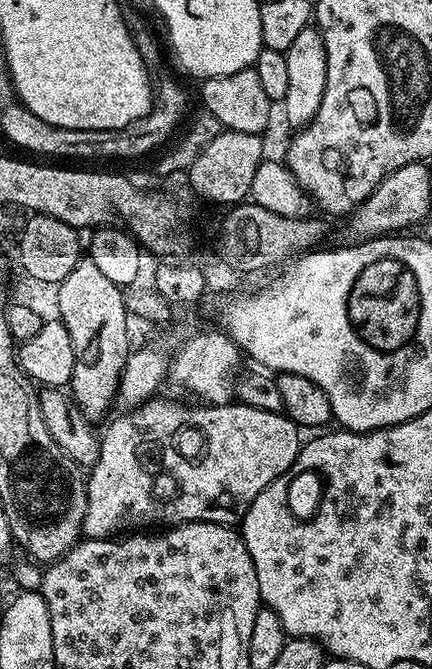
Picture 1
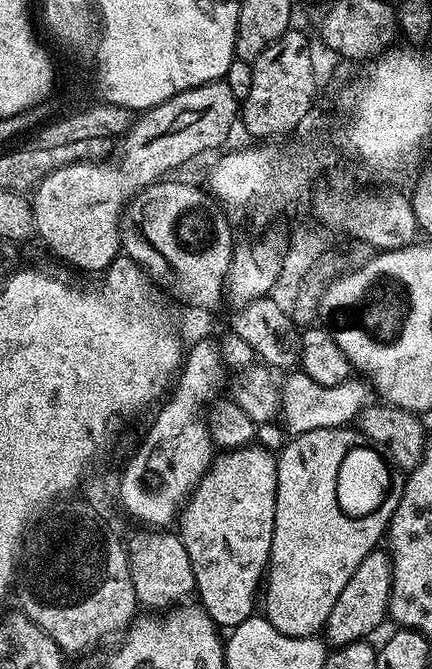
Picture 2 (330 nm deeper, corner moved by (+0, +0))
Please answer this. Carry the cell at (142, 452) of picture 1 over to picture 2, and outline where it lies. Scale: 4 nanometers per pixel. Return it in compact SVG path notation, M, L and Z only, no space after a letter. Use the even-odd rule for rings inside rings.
M249 446L246 448L234 448L224 450L213 459L212 466L206 475L200 479L200 484L189 496L187 504L184 505L179 517L178 535L181 542L186 546L186 554L190 554L190 566L194 570L194 578L196 579L195 595L199 597L198 603L201 608L206 610L206 614L210 614L210 618L221 629L231 630L236 628L240 623L246 622L249 616L253 615L255 606L258 604L258 592L256 596L256 587L261 587L262 579L265 577L268 569L268 555L272 549L272 535L274 534L274 514L276 513L276 456L268 453L264 448L256 448L257 446Z

